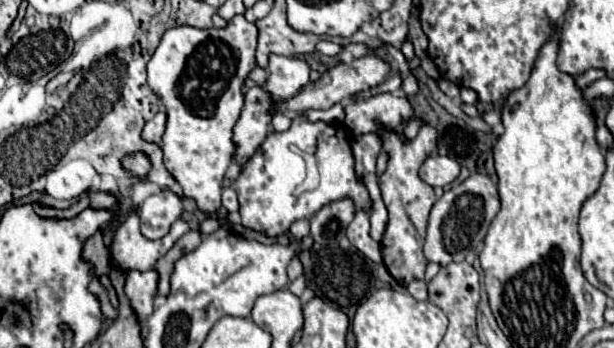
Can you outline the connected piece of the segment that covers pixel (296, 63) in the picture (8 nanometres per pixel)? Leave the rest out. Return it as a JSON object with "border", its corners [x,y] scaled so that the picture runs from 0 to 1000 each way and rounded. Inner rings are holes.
{"border":[[[440,158],[436,164],[436,227],[430,233],[430,256],[453,284],[479,279],[502,233],[505,193],[498,175],[485,164]]]}

